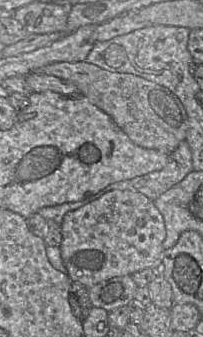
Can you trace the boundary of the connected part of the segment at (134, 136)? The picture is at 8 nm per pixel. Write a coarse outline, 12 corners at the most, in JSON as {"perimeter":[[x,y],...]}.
{"perimeter":[[85,61],[34,72],[75,84],[140,147],[172,152],[187,114],[176,94]]}

